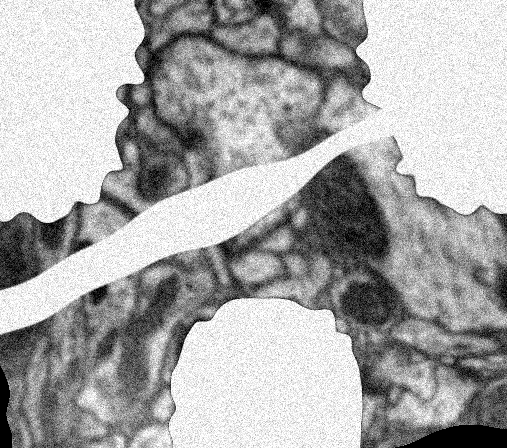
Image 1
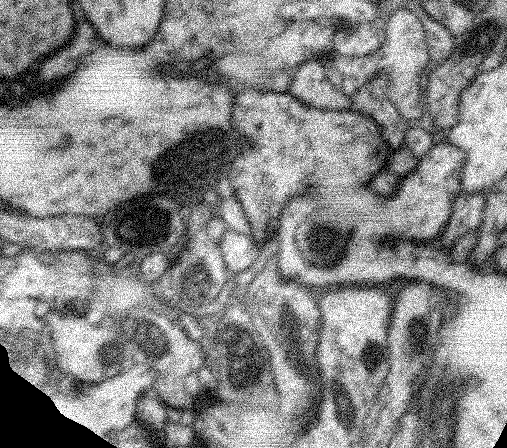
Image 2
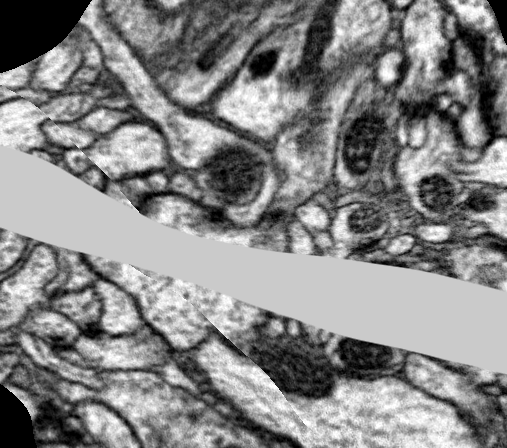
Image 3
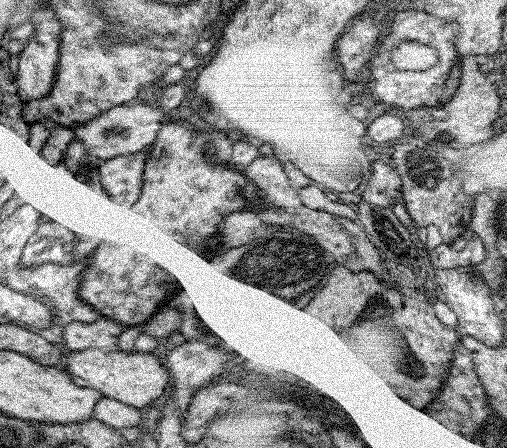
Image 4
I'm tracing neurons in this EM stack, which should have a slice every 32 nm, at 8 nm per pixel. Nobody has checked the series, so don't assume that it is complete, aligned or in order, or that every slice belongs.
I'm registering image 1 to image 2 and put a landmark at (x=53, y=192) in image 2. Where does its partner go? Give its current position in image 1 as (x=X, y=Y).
(x=457, y=312)

